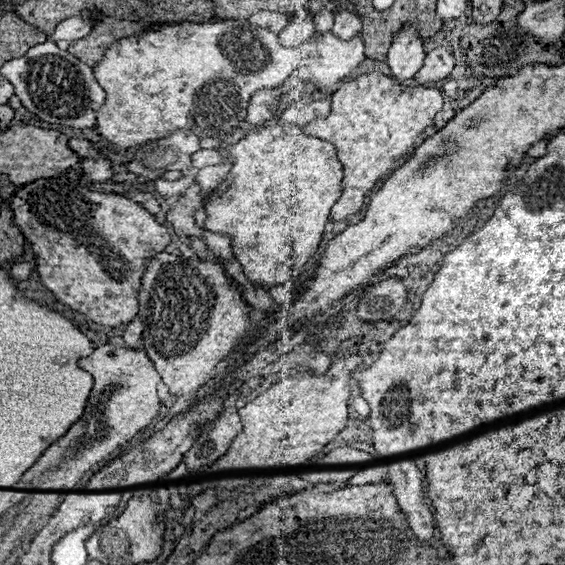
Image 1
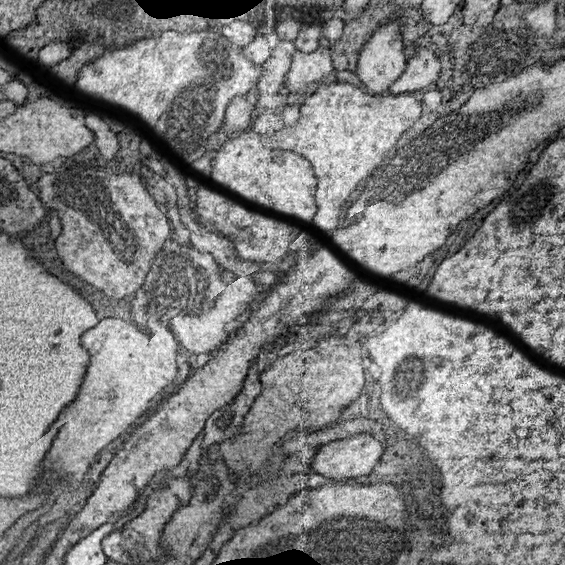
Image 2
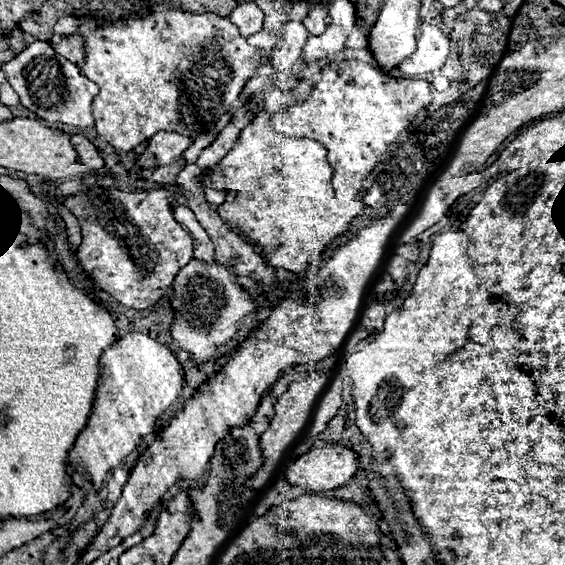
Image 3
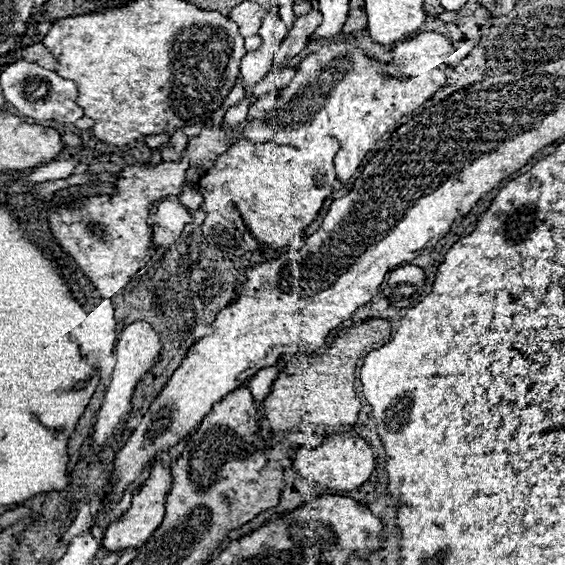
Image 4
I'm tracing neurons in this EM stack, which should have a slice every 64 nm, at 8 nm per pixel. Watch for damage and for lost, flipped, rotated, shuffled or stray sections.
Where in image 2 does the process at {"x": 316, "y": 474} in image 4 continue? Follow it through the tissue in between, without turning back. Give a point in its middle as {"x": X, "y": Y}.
{"x": 356, "y": 456}

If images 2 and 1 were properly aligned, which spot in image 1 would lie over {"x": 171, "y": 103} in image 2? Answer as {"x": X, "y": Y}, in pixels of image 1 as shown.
{"x": 195, "y": 87}

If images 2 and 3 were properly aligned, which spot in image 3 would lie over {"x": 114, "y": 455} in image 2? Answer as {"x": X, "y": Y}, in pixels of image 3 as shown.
{"x": 128, "y": 475}

